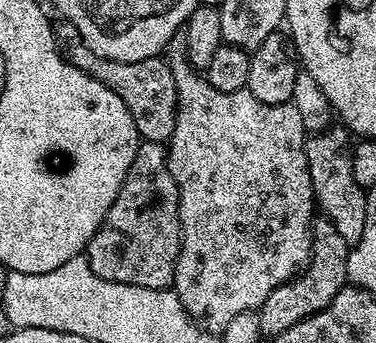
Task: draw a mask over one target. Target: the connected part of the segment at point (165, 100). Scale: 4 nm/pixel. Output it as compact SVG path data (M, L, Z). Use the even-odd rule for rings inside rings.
M64 21L54 26L53 36L57 39L61 54L69 62L75 64L83 73L95 77L95 81L107 85L107 89L111 89L111 93L115 93L119 101L127 105L137 126L137 134L144 142L168 144L171 133L175 129L177 117L177 90L175 77L171 77L171 69L164 58L158 57L132 63L99 57L99 53L95 53L85 44L79 29L75 29L75 25Z

